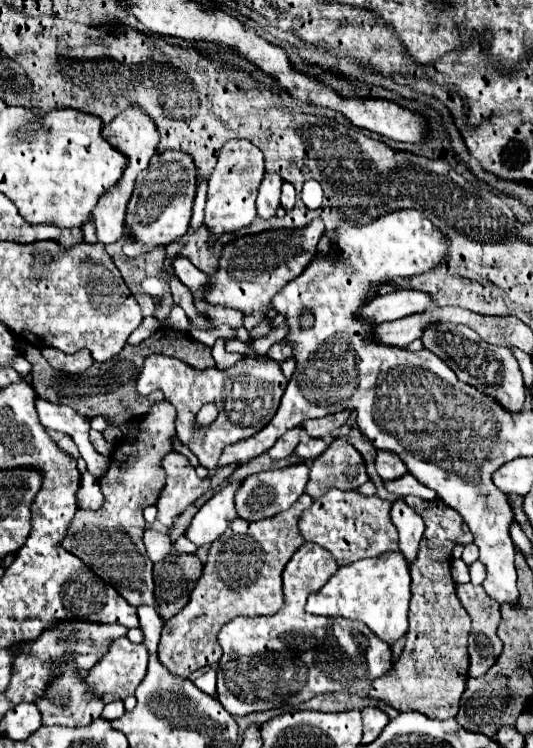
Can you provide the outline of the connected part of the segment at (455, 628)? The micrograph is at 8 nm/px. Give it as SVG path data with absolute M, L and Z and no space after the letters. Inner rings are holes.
M408 495L406 505L410 505L426 525L426 531L420 541L420 553L416 557L416 563L412 563L410 573L412 573L412 601L410 601L410 611L408 611L408 631L406 631L406 645L398 661L394 661L392 669L380 677L380 681L372 683L370 697L380 699L388 705L392 705L396 711L418 711L430 719L452 719L458 713L458 703L460 697L466 689L468 681L468 633L470 633L470 617L464 611L460 599L456 597L456 585L450 575L450 561L452 561L452 547L456 543L466 545L472 541L470 533L462 531L462 517L444 501L434 499L426 501L414 495Z

